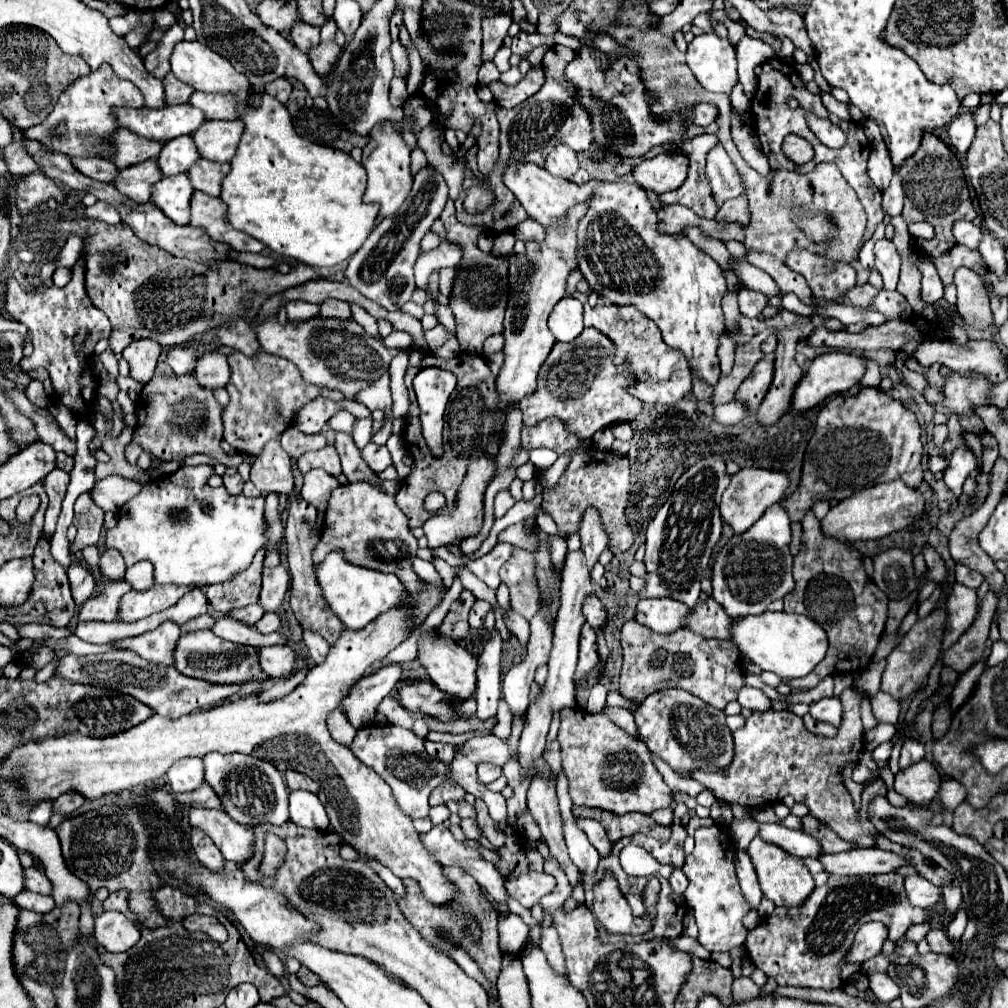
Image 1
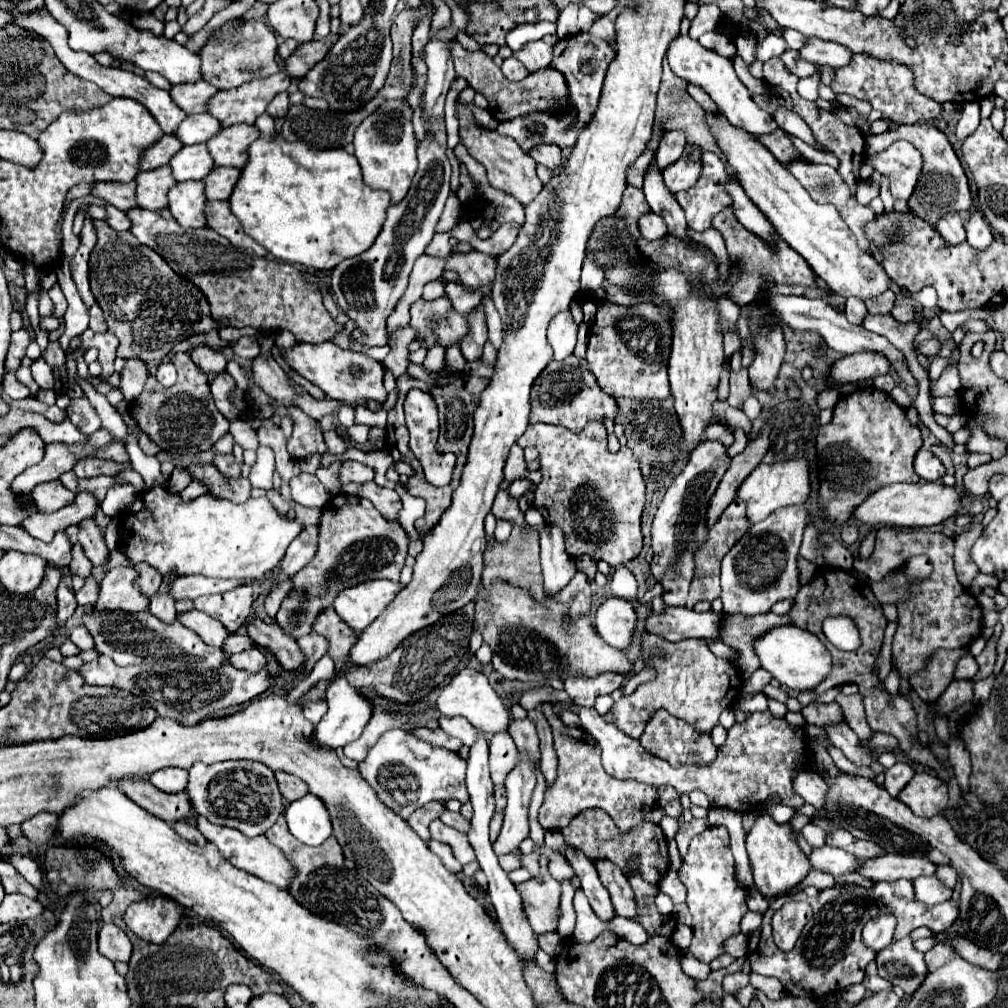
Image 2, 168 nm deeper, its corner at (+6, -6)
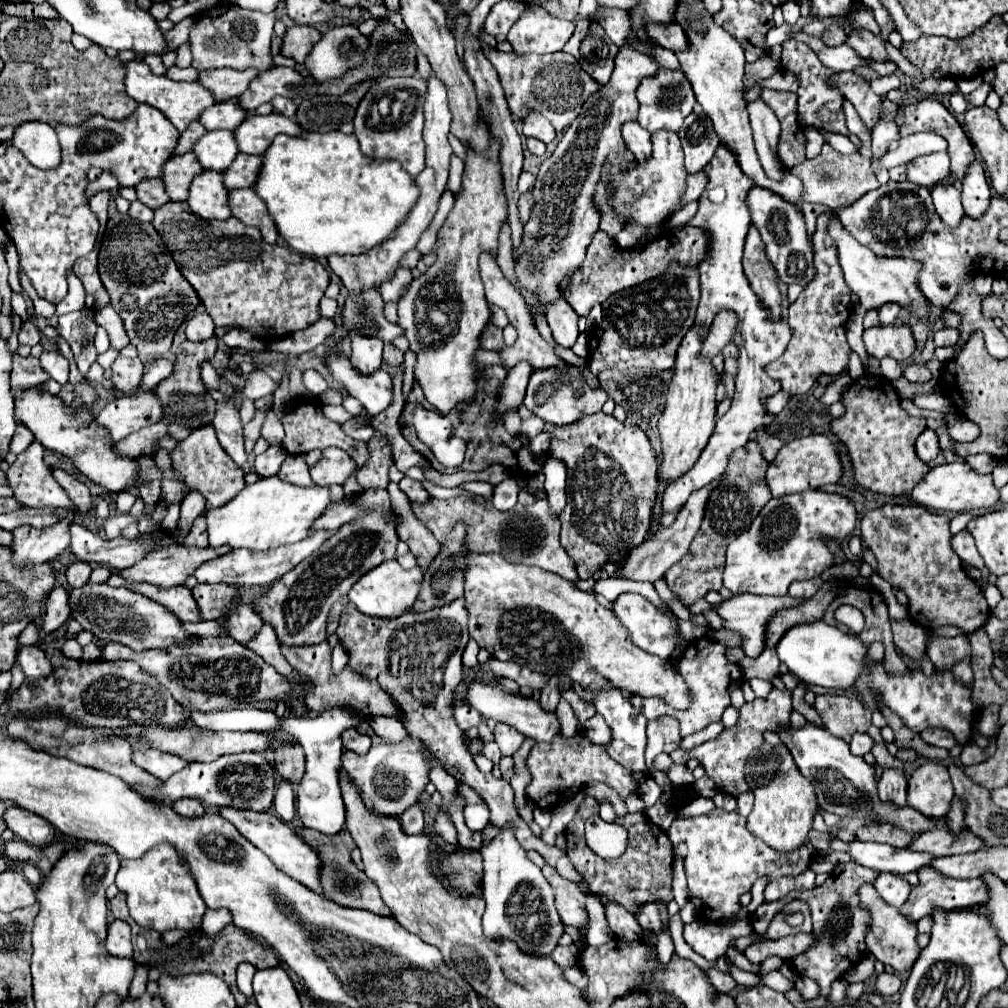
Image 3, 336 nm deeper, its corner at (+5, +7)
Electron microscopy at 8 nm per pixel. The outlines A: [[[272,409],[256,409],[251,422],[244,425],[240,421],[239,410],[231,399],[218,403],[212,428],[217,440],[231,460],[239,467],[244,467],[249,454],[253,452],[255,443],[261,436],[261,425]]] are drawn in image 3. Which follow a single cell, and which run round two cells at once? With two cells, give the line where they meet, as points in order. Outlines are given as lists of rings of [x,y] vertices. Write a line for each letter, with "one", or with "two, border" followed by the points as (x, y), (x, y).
A: two, border (243, 426), (243, 445), (248, 454)

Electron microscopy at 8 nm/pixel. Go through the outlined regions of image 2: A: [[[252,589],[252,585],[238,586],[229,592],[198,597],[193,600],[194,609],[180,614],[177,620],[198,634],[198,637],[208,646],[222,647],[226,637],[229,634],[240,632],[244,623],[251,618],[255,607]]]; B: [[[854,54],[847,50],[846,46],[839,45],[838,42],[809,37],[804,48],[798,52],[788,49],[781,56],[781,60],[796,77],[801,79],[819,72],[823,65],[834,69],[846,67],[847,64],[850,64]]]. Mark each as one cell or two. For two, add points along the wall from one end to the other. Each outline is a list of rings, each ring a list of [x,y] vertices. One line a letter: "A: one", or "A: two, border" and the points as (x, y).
A: two, border (194, 609), (198, 609), (213, 617), (229, 633)
B: two, border (799, 51), (805, 59), (816, 63), (820, 67)

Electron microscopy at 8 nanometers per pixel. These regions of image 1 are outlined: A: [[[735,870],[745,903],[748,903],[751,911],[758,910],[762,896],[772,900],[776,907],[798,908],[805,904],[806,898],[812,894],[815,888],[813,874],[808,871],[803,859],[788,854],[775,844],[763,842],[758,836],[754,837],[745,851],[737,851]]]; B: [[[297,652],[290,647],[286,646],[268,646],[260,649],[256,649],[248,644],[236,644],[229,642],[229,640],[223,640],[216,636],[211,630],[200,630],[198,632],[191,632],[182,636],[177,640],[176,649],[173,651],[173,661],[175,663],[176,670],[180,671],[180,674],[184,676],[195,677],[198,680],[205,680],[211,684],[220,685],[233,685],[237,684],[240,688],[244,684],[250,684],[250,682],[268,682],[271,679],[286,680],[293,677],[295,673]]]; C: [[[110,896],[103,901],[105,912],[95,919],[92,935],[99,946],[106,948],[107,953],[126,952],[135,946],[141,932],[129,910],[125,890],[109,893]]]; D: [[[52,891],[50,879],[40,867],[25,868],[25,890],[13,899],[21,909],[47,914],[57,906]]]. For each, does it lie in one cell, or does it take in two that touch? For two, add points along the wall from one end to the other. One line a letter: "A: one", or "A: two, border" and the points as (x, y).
A: two, border (745, 850), (750, 858), (763, 895)
B: two, border (259, 649), (260, 667), (271, 678)
C: two, border (105, 911), (119, 910), (126, 916), (133, 918)
D: two, border (25, 889), (38, 893), (51, 895)

